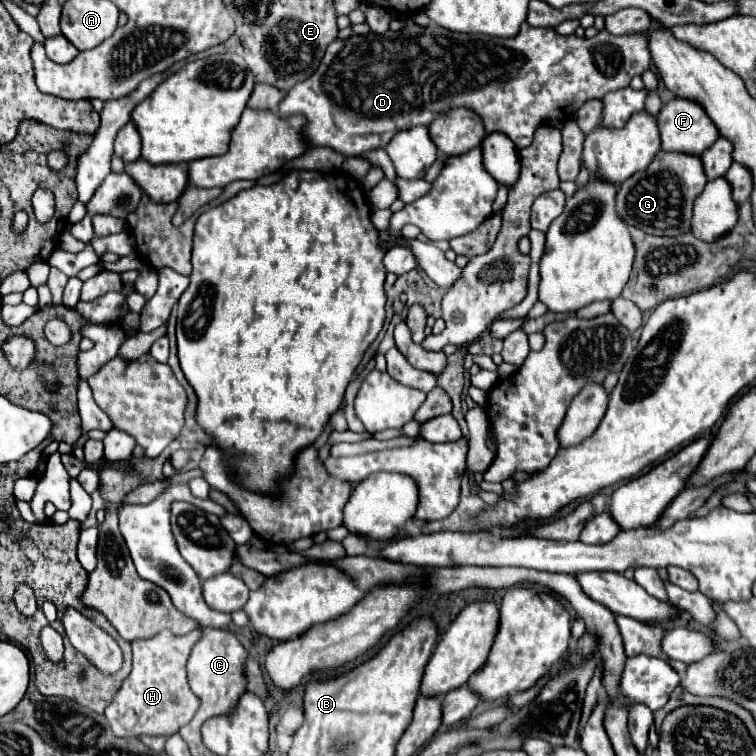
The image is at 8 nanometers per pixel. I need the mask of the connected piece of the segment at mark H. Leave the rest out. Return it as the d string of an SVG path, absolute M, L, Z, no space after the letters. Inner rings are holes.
M165 629L163 633L157 633L151 639L139 639L135 643L131 643L133 645L133 669L131 669L127 681L123 681L123 685L117 691L111 705L105 709L109 727L117 737L129 737L129 735L133 735L133 737L137 737L137 735L169 737L169 735L177 733L183 725L187 725L187 721L191 721L191 717L199 709L199 701L195 699L195 695L191 693L191 689L187 685L185 663L189 659L189 653L191 653L195 641L199 641L199 637L201 637L201 629L195 629L187 635L173 635L173 633L167 633L167 629Z

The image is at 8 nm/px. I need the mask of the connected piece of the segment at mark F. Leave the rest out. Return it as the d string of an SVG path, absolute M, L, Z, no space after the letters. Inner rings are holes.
M675 97L663 105L657 119L663 151L701 155L719 137L715 123L697 101Z

